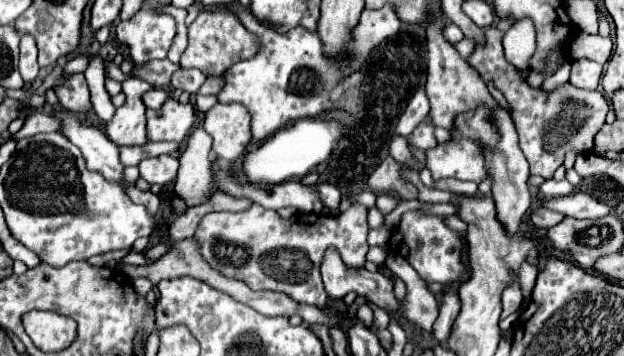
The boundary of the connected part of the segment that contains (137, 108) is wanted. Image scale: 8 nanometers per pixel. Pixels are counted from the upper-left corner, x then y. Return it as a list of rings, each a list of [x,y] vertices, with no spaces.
[[[137,77],[123,81],[123,93],[127,95],[127,101],[123,107],[117,109],[115,117],[107,123],[105,133],[107,137],[119,145],[139,145],[147,143],[145,135],[145,105],[141,101],[141,95],[149,91],[151,85],[147,81],[141,81]]]

